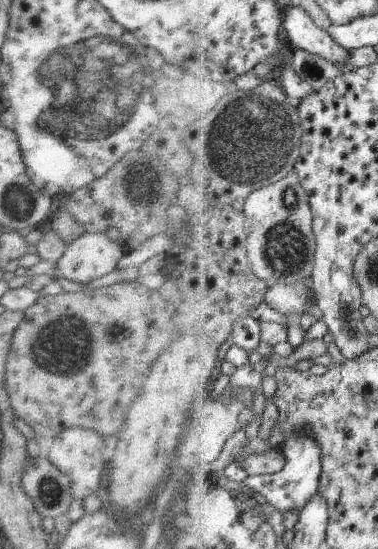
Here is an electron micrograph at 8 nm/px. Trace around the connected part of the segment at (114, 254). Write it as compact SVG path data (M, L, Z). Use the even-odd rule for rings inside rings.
M84 232L67 245L57 261L58 273L68 280L88 284L110 274L125 250L105 233Z

